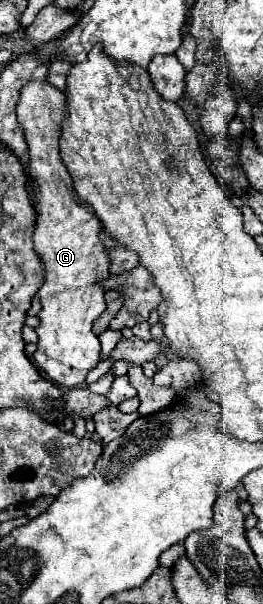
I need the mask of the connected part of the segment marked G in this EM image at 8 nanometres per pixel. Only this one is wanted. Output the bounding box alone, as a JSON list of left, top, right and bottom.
[18,82,110,388]

